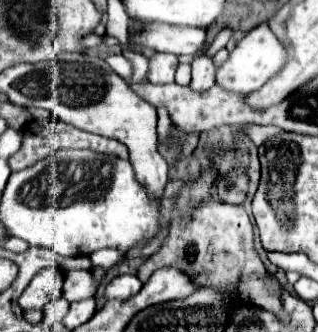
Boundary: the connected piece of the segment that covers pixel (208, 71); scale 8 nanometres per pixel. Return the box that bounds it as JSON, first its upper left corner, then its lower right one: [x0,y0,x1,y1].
[191,53,215,91]

